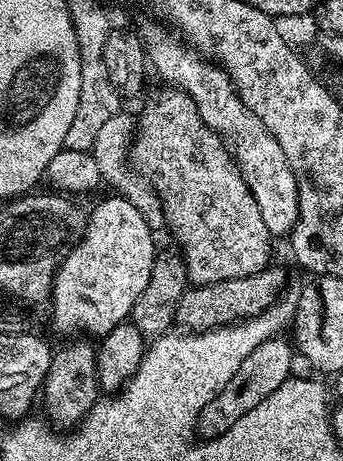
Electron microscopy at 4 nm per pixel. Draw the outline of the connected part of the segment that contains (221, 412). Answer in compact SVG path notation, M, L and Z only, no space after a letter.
M283 336L270 338L265 340L265 344L259 344L257 348L253 348L253 352L249 352L249 356L245 356L241 368L237 368L233 380L229 380L229 384L225 388L221 388L219 395L203 410L203 415L199 417L198 429L207 438L218 438L244 414L244 411L257 408L257 404L261 404L261 400L265 400L267 395L272 394L282 382L292 377L291 361L294 358L297 358L296 351L293 349L292 343Z

